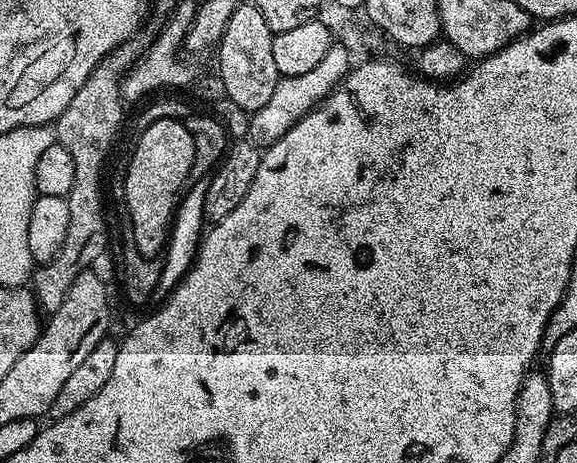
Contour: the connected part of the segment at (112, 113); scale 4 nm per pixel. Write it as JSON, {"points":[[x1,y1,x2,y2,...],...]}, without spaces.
{"points":[[143,29,125,40,120,47,111,50,95,66,93,73,89,73,85,85,81,85,81,89,77,89,73,101,69,101,69,105,65,105,65,109,59,114,59,118,54,124,53,131,57,136,57,141,61,145,65,145,65,149,69,149,69,154,73,156,74,176,73,189,65,197,69,205,69,233,65,233,65,245,59,250,57,257,53,257,49,262,42,264,33,275,33,290,35,300,39,302,40,312,50,313,61,309,61,301,65,301,65,293,69,293,73,281,77,281,79,274,88,270,92,266,91,262,107,247,107,219,103,216,103,183,105,187,103,166,106,165,107,154,110,153,111,146,115,143,115,134,118,133,119,126,123,123,125,100,120,91,124,75,142,58,144,51,150,46,152,40,152,32,149,33,147,29]]}

